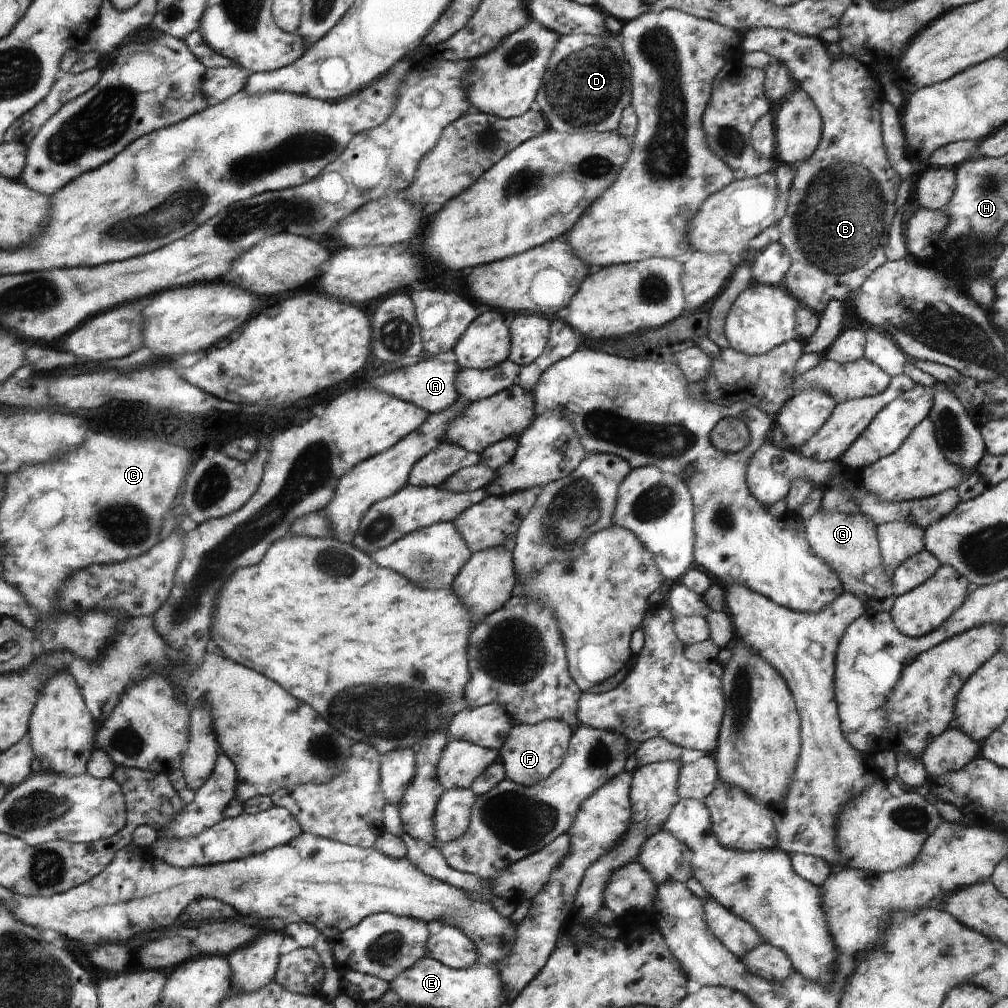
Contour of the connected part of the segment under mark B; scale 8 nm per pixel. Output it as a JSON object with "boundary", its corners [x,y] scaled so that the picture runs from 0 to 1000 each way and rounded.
{"boundary":[[[764,27],[745,29],[736,39],[735,48],[736,52],[739,53],[760,52],[760,54],[765,57],[766,62],[778,63],[778,67],[780,67],[783,73],[788,77],[790,85],[798,89],[798,91],[806,97],[806,101],[808,101],[816,120],[815,139],[813,139],[813,144],[810,147],[810,151],[808,151],[804,157],[800,157],[798,161],[789,166],[790,176],[788,177],[788,181],[786,181],[786,185],[784,185],[784,188],[781,189],[781,206],[779,212],[772,220],[772,226],[774,228],[774,238],[772,241],[780,246],[780,250],[782,250],[785,258],[784,266],[782,266],[782,270],[780,270],[778,276],[776,276],[776,284],[787,296],[790,296],[790,298],[794,300],[796,305],[802,306],[804,310],[814,313],[824,298],[831,298],[833,300],[839,299],[842,296],[841,293],[843,290],[851,289],[859,279],[859,276],[861,276],[867,268],[870,268],[875,264],[877,260],[880,260],[877,248],[879,242],[881,242],[883,224],[887,219],[887,212],[889,212],[889,185],[893,183],[894,179],[889,170],[883,165],[875,137],[873,107],[877,100],[876,98],[878,98],[874,89],[876,87],[876,77],[871,77],[869,69],[861,69],[861,65],[856,64],[848,56],[826,56],[820,52],[818,43],[814,39],[796,36],[796,34],[786,33],[780,29],[768,29]]]}

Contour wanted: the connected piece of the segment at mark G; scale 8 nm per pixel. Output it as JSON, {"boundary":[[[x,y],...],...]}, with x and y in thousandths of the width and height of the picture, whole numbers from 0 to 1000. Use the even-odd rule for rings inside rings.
{"boundary":[[[813,504],[798,517],[798,528],[806,548],[829,567],[836,586],[849,591],[857,598],[869,591],[872,593],[884,591],[885,571],[879,569],[877,562],[874,562],[870,521],[867,516],[854,509],[835,510]]]}

